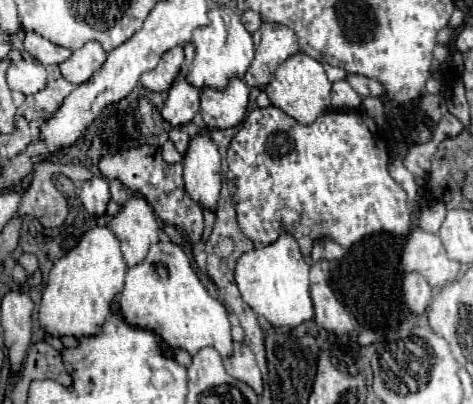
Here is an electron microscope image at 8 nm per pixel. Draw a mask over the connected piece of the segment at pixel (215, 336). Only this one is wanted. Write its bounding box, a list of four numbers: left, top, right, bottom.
[120,242,232,358]

